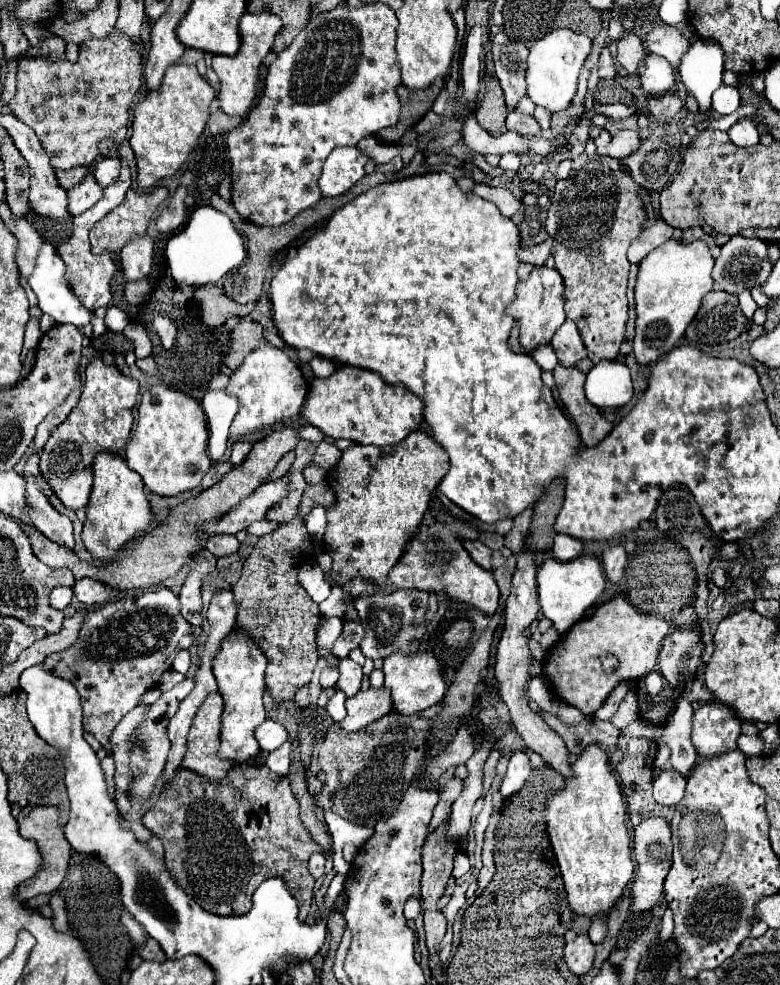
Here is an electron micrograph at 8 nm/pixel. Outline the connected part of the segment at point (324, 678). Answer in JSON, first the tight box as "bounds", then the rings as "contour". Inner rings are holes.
{"bounds":[320,668,338,688],"contour":[[[324,668],[324,670],[320,672],[320,686],[322,686],[322,688],[332,688],[336,682],[338,682],[338,672],[336,672],[336,670]]]}

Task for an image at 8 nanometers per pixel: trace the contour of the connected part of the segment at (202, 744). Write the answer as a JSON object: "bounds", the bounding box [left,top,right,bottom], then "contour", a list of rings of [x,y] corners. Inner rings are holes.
{"bounds":[180,692,232,780],"contour":[[[214,692],[200,704],[194,716],[188,732],[188,750],[180,764],[208,780],[222,780],[232,768],[232,762],[216,758],[220,746],[220,712],[223,712],[223,700]]]}

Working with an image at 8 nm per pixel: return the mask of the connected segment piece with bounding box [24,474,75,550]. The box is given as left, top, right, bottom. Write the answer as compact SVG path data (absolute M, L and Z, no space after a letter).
M24 474L26 480L26 514L32 520L32 524L52 542L62 544L66 548L74 548L75 539L73 524L70 518L60 514L44 496L42 488L36 482L36 476Z

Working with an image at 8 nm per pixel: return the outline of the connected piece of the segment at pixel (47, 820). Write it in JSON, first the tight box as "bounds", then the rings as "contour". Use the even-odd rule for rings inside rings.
{"bounds":[18,806,70,902],"contour":[[[30,806],[30,808],[24,808],[20,812],[18,826],[20,826],[20,834],[24,838],[36,842],[36,846],[40,850],[40,856],[42,856],[42,868],[36,872],[36,876],[32,876],[28,880],[26,892],[18,892],[18,898],[22,902],[26,902],[26,900],[30,900],[30,898],[34,898],[38,894],[50,894],[60,886],[60,882],[66,876],[66,868],[68,868],[70,844],[64,838],[64,830],[58,826],[58,810],[54,806]]]}

